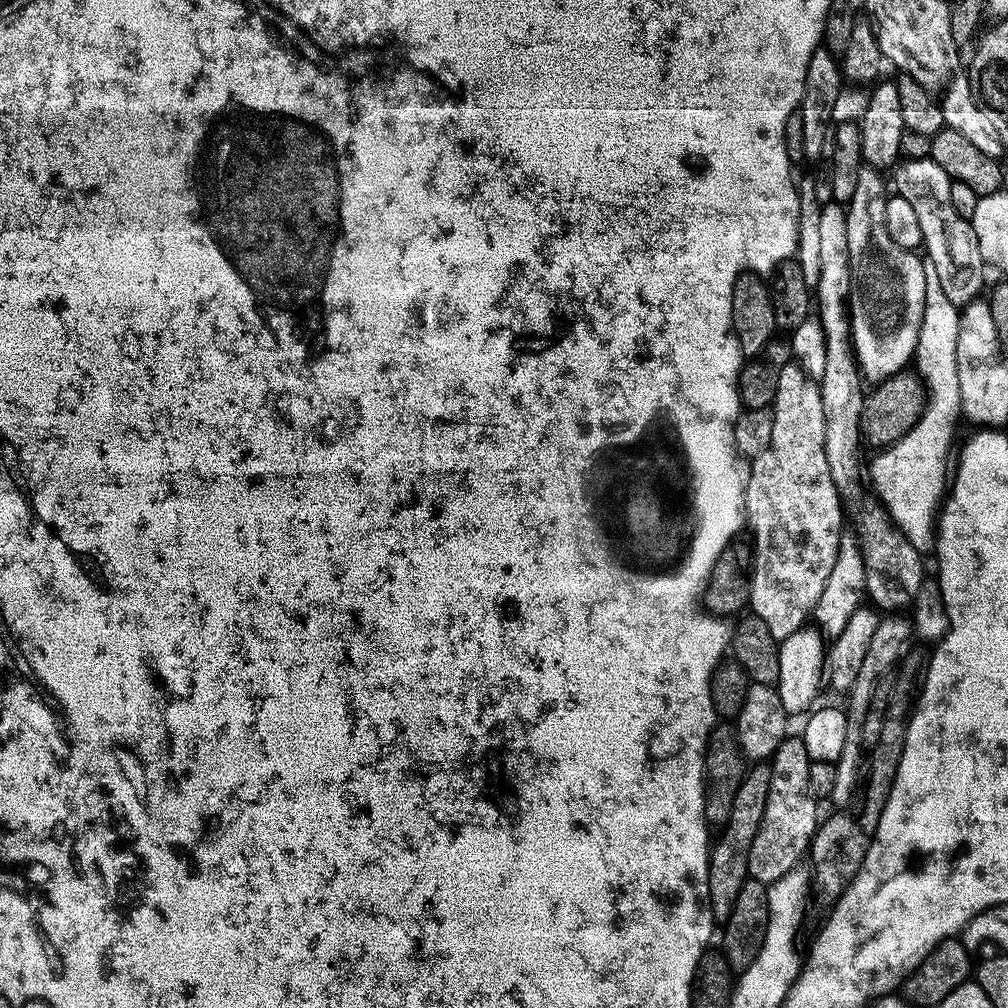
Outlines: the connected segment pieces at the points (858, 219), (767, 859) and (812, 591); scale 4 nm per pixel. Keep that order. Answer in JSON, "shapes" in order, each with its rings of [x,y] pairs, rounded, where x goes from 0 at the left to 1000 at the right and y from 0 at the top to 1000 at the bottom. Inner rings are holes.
{"shapes":[[[[864,165],[854,166],[851,173],[851,185],[847,185],[847,196],[839,203],[839,248],[843,264],[843,292],[841,304],[845,322],[845,347],[858,378],[872,379],[881,377],[890,369],[896,368],[909,350],[911,331],[915,323],[915,312],[919,304],[919,268],[918,259],[909,255],[903,246],[891,244],[879,228],[879,200],[882,188],[877,188],[877,179],[872,170]]],[[[783,729],[764,752],[766,771],[764,772],[764,788],[760,792],[760,808],[756,808],[756,819],[752,819],[752,827],[748,827],[748,839],[744,839],[742,852],[742,867],[745,872],[756,875],[759,879],[766,877],[772,871],[784,867],[795,856],[794,851],[803,844],[806,830],[810,828],[812,813],[810,813],[811,791],[806,788],[804,780],[804,760],[806,753],[800,748],[800,740],[793,729]]],[[[774,381],[774,413],[772,424],[766,436],[762,447],[758,448],[757,453],[750,459],[747,474],[738,483],[738,510],[740,513],[741,527],[746,527],[746,536],[750,539],[750,545],[746,548],[746,560],[744,556],[744,578],[742,594],[744,603],[752,613],[760,617],[762,625],[771,636],[784,633],[796,622],[799,622],[801,613],[809,604],[812,593],[815,593],[815,585],[819,585],[819,573],[823,573],[823,565],[827,565],[827,558],[831,554],[831,542],[833,533],[838,527],[837,508],[833,505],[833,495],[835,489],[827,482],[827,474],[823,474],[823,458],[819,456],[819,442],[817,441],[817,408],[815,407],[815,397],[810,397],[810,393],[778,393],[778,381]]]]}

